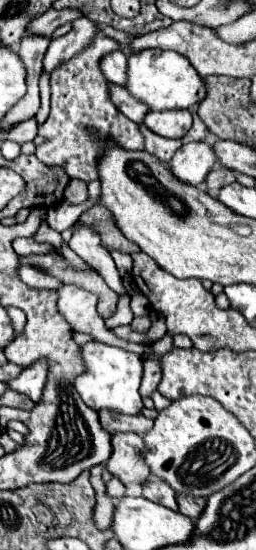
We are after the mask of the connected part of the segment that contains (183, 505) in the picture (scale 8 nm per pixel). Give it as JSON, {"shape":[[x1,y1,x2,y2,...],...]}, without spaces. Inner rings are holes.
{"shape":[[177,496,177,502,179,502,179,512,185,514,187,518,193,518,197,520,199,514,203,512,207,500,205,498,195,498,195,496]]}

